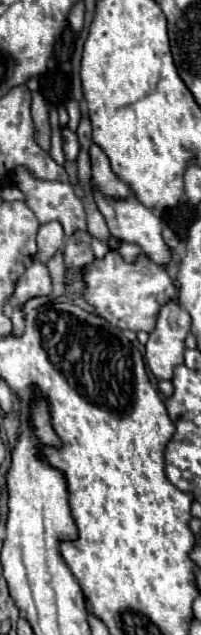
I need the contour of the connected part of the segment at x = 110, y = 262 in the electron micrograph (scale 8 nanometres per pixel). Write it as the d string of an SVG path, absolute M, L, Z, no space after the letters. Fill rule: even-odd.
M107 251L103 259L93 259L89 265L85 265L79 273L65 273L65 283L71 283L73 279L81 279L85 283L83 299L111 325L119 329L129 331L147 331L151 333L155 329L155 317L163 303L171 301L175 297L175 285L171 277L167 275L163 265L153 263L147 255L139 255L133 263L127 263L119 251Z

